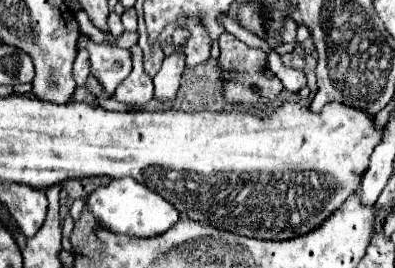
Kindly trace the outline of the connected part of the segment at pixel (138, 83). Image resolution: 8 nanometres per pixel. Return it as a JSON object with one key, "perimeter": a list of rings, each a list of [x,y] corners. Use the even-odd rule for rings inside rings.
{"perimeter":[[[140,57],[132,59],[132,63],[134,63],[132,73],[118,85],[114,99],[122,101],[122,103],[130,103],[134,107],[144,107],[152,99],[152,79],[146,79],[144,69],[136,69],[136,67],[142,67],[142,61],[140,61],[140,65],[136,63],[138,59]]]}

